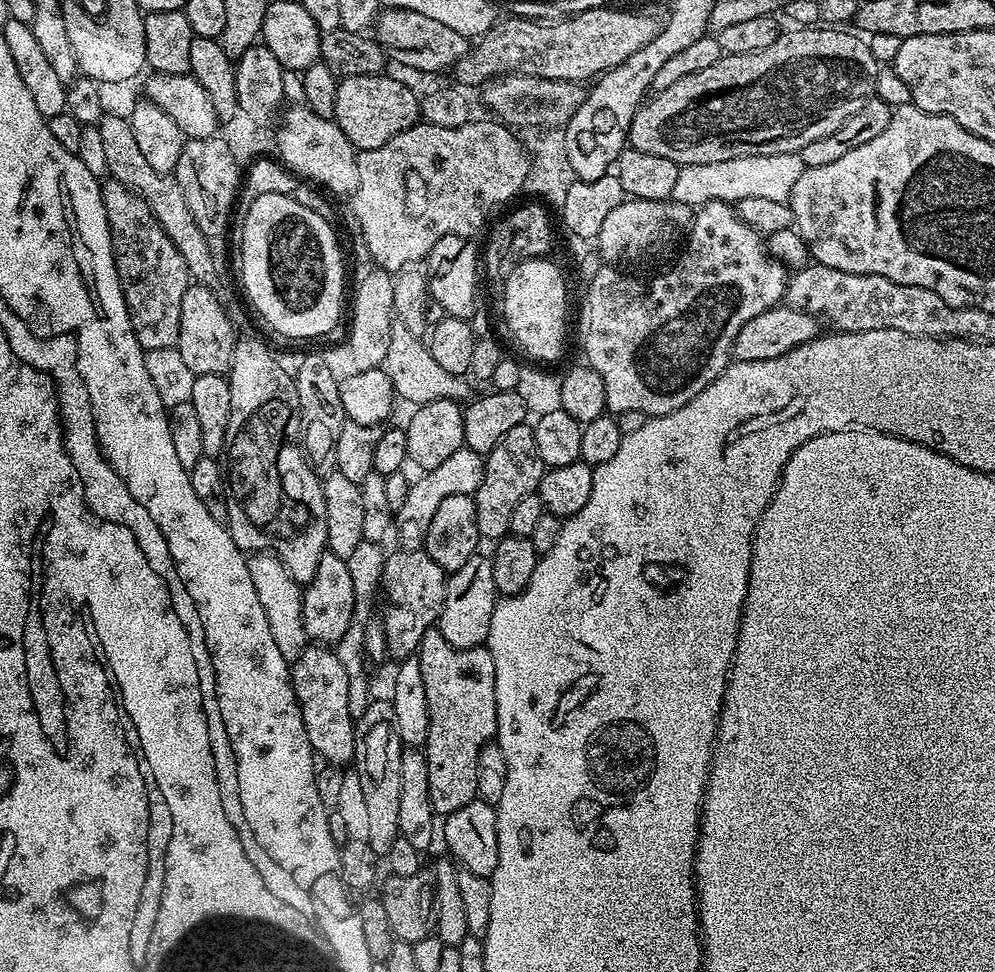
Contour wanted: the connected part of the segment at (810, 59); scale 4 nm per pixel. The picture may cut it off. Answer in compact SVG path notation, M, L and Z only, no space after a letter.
M796 26L791 30L793 32L781 31L778 42L773 42L771 46L766 46L766 50L754 50L754 54L721 55L720 60L714 62L714 66L706 66L706 70L698 70L698 74L686 74L686 78L674 82L674 86L666 86L666 90L656 92L651 99L642 103L634 114L627 139L630 148L634 151L648 151L650 154L668 158L679 166L683 166L686 164L722 162L723 160L742 158L743 156L790 154L791 152L799 154L803 148L810 146L810 142L818 142L822 138L834 134L834 130L838 130L858 110L862 110L864 103L873 99L878 67L874 54L870 54L867 39L852 30L841 30L836 26L813 26L811 28Z

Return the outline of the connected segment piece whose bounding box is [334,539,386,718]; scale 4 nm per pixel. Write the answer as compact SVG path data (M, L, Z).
M363 540L363 542L354 549L354 554L350 554L347 560L350 566L351 584L354 586L354 616L350 622L350 628L336 645L334 651L336 657L342 662L342 667L346 669L346 678L350 682L350 714L355 718L360 716L366 710L370 702L368 696L368 676L364 673L364 664L366 657L364 654L364 639L368 633L368 625L372 617L372 603L376 600L376 592L381 591L382 585L380 578L384 569L385 549L380 549L381 545L375 540Z

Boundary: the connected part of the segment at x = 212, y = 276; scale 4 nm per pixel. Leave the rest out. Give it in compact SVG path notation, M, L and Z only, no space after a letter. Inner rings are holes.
M107 113L99 121L97 128L102 134L102 143L106 155L107 173L118 181L122 181L130 188L135 188L141 197L151 208L151 212L158 218L159 224L166 230L167 236L178 252L182 254L187 264L189 275L197 282L209 286L215 285L218 276L216 262L210 248L209 237L202 234L194 216L190 212L190 206L186 203L186 196L173 173L162 172L154 169L150 162L143 157L139 149L131 121L127 117Z

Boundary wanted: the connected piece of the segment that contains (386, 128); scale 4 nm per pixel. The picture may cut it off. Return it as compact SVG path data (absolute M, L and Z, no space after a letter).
M386 75L343 77L340 80L338 98L334 102L334 119L342 134L346 134L360 152L390 142L394 134L420 120L420 96L412 93L410 85Z

